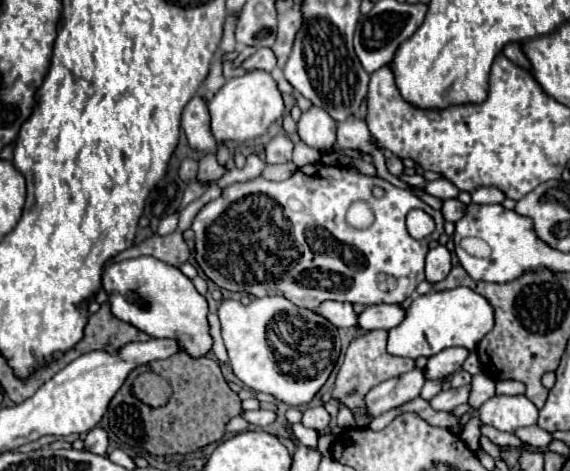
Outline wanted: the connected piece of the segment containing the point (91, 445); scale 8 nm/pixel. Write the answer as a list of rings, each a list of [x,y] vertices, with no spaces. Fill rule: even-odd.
[[[95,427],[85,437],[85,449],[97,455],[107,455],[107,431],[103,427]]]

